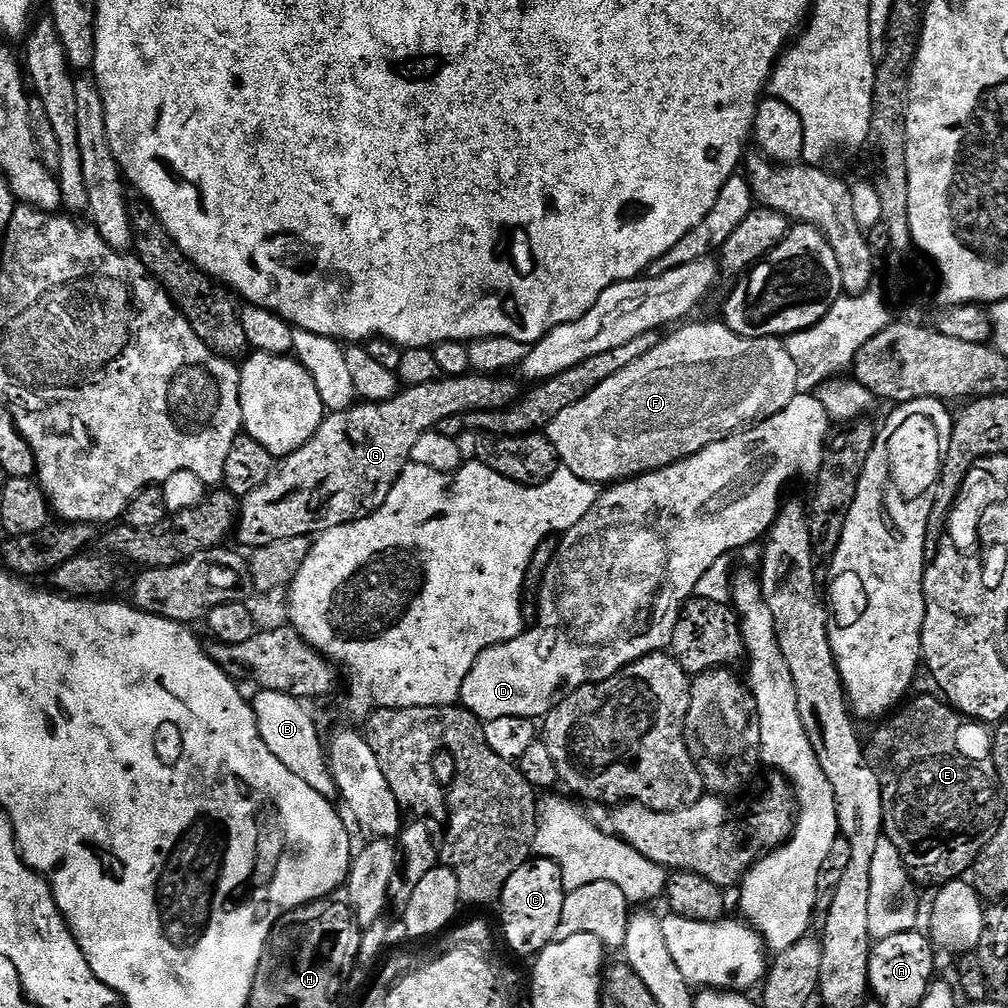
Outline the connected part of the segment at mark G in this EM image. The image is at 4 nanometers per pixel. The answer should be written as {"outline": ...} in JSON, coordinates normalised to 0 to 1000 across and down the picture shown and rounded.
{"outline":[[[465,371],[441,373],[423,383],[402,384],[391,395],[378,401],[354,399],[338,409],[325,409],[315,423],[312,435],[304,438],[287,452],[281,453],[271,463],[268,474],[248,490],[240,493],[236,500],[236,511],[232,525],[233,535],[238,535],[246,546],[268,542],[270,538],[297,532],[313,533],[318,528],[346,520],[374,508],[383,498],[391,478],[408,457],[411,438],[430,428],[438,415],[461,414],[466,409],[498,407],[511,401],[518,392],[517,378],[507,377],[504,371]]]}

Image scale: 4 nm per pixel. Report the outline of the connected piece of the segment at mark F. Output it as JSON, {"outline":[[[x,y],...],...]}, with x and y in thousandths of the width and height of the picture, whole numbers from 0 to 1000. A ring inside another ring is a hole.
{"outline":[[[716,319],[682,321],[664,328],[664,333],[660,332],[645,351],[633,355],[633,359],[625,359],[621,367],[613,367],[601,379],[589,383],[581,395],[569,399],[569,403],[562,403],[554,415],[545,419],[542,432],[559,463],[592,482],[640,472],[772,411],[791,393],[792,365],[777,336],[736,335]]]}

